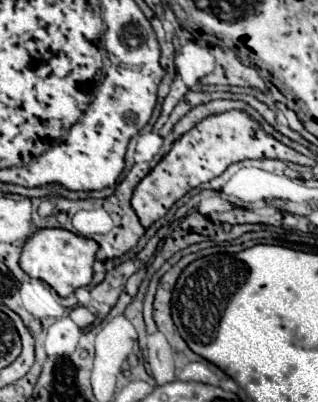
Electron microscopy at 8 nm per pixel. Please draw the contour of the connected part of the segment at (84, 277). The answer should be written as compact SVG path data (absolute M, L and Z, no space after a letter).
M40 229L24 245L20 255L20 267L34 279L46 281L60 297L72 295L78 287L86 287L92 281L92 263L98 251L94 239L76 235L66 229Z

